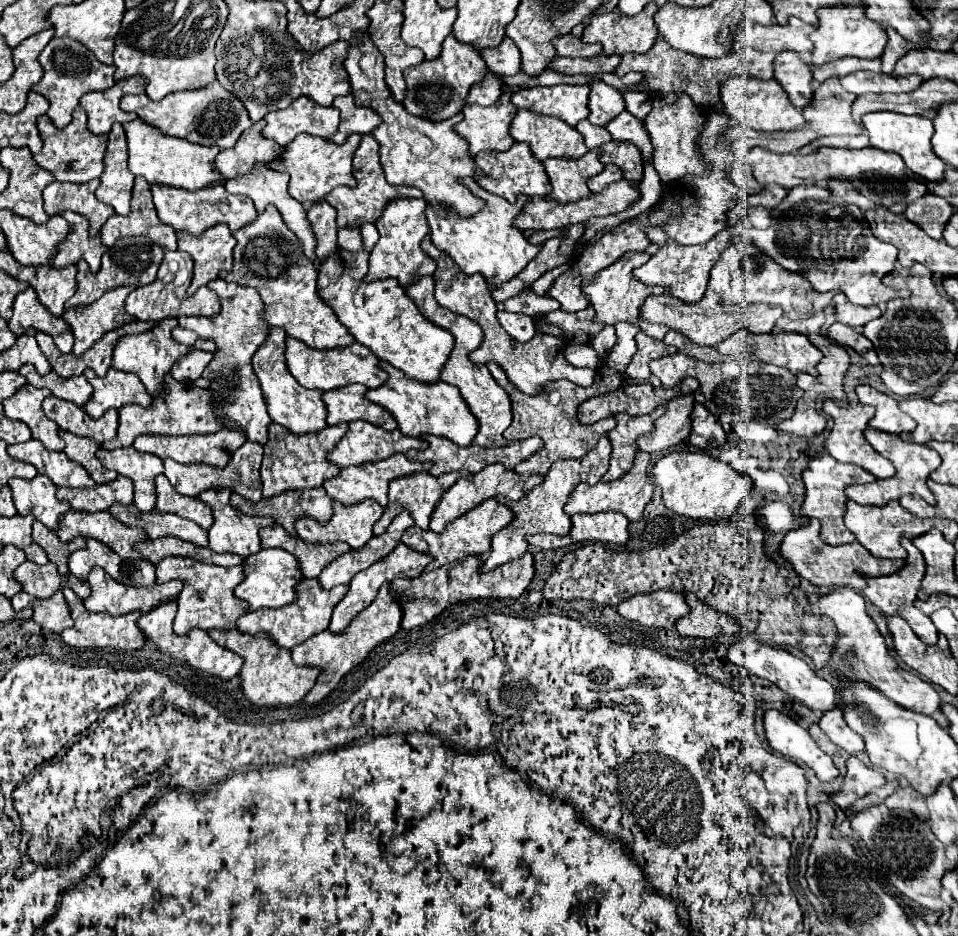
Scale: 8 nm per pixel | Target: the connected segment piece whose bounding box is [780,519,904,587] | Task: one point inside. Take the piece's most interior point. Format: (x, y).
(803, 547)

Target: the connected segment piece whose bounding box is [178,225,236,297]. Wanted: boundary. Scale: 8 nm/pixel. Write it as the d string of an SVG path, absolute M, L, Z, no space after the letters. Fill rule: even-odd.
M226 225L210 227L206 235L194 239L192 235L178 233L178 249L186 251L194 259L194 277L188 287L188 295L192 297L200 287L218 279L220 271L232 269L232 249L236 239Z

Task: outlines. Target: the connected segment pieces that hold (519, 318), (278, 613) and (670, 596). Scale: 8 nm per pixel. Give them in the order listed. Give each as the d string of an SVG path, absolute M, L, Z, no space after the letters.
M498 311L498 321L504 327L504 331L514 337L520 343L530 341L536 335L536 325L534 319L524 315L524 313L508 313L508 311Z
M304 579L302 587L298 589L298 603L290 603L290 607L280 607L280 609L258 609L242 615L238 619L238 629L248 635L258 635L264 633L268 635L278 647L292 649L298 643L304 643L306 639L322 633L330 625L332 611L336 603L346 595L348 585L338 585L330 591L324 591L318 583L318 579Z
M654 591L618 605L618 613L624 619L654 629L672 629L688 611L690 607L686 605L684 595L674 591Z

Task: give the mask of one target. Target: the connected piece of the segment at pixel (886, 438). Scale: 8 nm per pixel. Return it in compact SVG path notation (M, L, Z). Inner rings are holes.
M868 427L864 431L868 443L876 449L883 457L892 461L892 465L896 467L896 475L886 479L886 489L880 489L880 505L892 501L892 499L900 499L902 495L918 495L922 499L926 499L928 503L936 503L936 497L932 495L932 491L928 489L926 485L926 477L940 465L940 455L926 447L926 445L918 445L918 443L908 443L908 441L902 441L898 435L892 433L886 433L884 431L876 431L872 427Z

